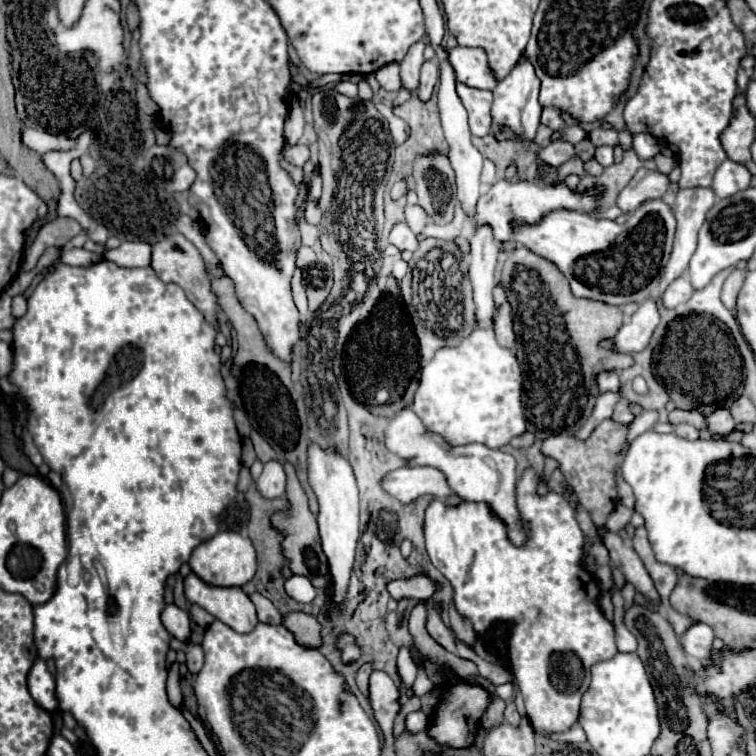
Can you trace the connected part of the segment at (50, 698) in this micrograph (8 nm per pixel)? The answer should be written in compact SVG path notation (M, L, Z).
M36 659L28 673L28 689L34 701L42 709L58 709L58 699L56 699L56 681L46 669L44 659Z

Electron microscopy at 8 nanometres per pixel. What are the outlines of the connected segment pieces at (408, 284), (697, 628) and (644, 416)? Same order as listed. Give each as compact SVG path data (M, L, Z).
M426 239L408 261L408 273L398 281L402 299L410 313L414 333L420 345L420 357L430 361L440 347L460 345L474 329L474 301L468 279L468 259L454 241Z
M704 623L692 625L684 635L682 635L682 647L688 655L696 657L704 667L710 667L714 663L712 659L712 643L714 643L714 631L712 627Z
M644 411L644 413L640 413L638 419L636 419L636 421L630 425L630 429L628 429L628 441L636 439L636 437L638 437L640 433L644 433L644 431L650 431L656 421L658 421L658 413L656 413L656 411Z

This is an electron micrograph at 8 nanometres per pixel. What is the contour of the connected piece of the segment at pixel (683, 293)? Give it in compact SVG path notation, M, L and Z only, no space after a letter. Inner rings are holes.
M678 277L674 283L668 285L666 293L662 295L662 305L664 305L666 309L674 309L676 305L686 303L686 301L692 297L692 291L694 291L694 289L692 289L690 281L688 281L686 277Z

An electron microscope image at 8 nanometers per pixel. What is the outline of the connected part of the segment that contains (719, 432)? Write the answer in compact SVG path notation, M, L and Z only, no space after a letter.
M728 409L714 411L712 415L706 417L706 423L708 423L706 429L700 431L700 439L722 437L722 435L728 435L736 427L736 423L734 423L734 419L732 419L732 415L730 415Z

